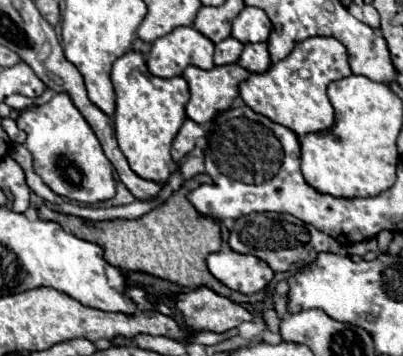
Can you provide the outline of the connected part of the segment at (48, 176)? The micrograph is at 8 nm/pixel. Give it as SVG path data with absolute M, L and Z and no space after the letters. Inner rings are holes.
M55 93L45 105L23 109L17 125L27 133L25 147L33 155L35 173L53 193L81 203L97 203L115 197L113 165L107 161L99 139L67 93Z

